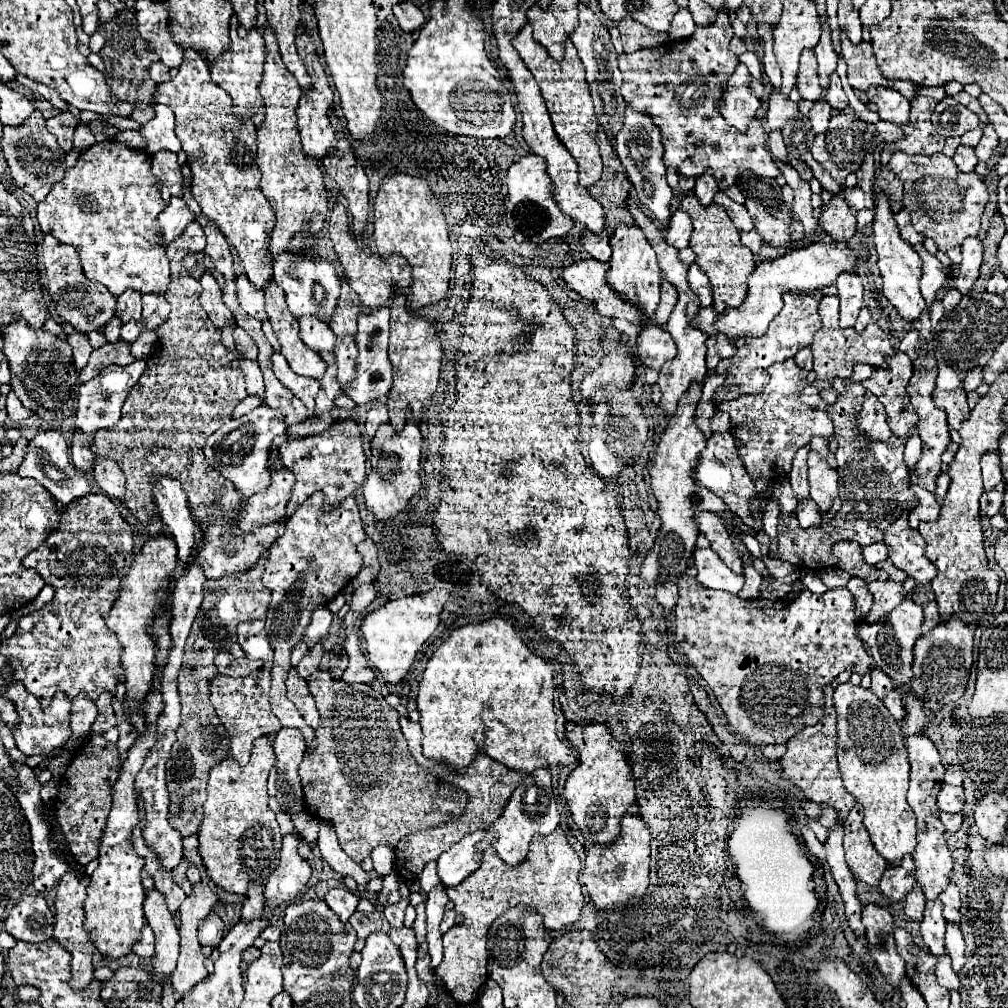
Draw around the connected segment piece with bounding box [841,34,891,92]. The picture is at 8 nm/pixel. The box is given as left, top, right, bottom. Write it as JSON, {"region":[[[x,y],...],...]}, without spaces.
{"region":[[[841,34],[841,48],[843,48],[843,58],[849,66],[847,78],[851,88],[867,92],[871,86],[891,86],[891,82],[881,74],[869,42],[861,42],[859,46],[853,46]]]}

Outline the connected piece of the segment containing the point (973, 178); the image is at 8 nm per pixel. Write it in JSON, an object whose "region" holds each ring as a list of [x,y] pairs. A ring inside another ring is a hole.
{"region":[[[895,152],[887,166],[905,186],[903,206],[909,210],[913,228],[923,234],[923,238],[933,238],[937,248],[949,256],[951,264],[959,266],[963,238],[979,234],[981,214],[989,200],[985,182],[975,172],[961,172],[957,164],[941,152],[931,156],[907,156]]]}

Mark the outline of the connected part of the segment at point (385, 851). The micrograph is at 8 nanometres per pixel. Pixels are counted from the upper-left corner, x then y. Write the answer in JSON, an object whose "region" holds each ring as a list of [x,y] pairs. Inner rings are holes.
{"region":[[[379,846],[371,852],[375,872],[379,876],[387,876],[395,870],[395,850],[391,846]]]}

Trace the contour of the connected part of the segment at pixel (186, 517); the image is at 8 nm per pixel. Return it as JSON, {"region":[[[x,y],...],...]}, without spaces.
{"region":[[[153,478],[153,496],[161,510],[161,520],[165,522],[171,538],[179,550],[179,562],[189,566],[189,560],[195,552],[195,532],[197,526],[191,520],[191,512],[187,506],[187,494],[181,488],[179,480],[173,478]]]}

